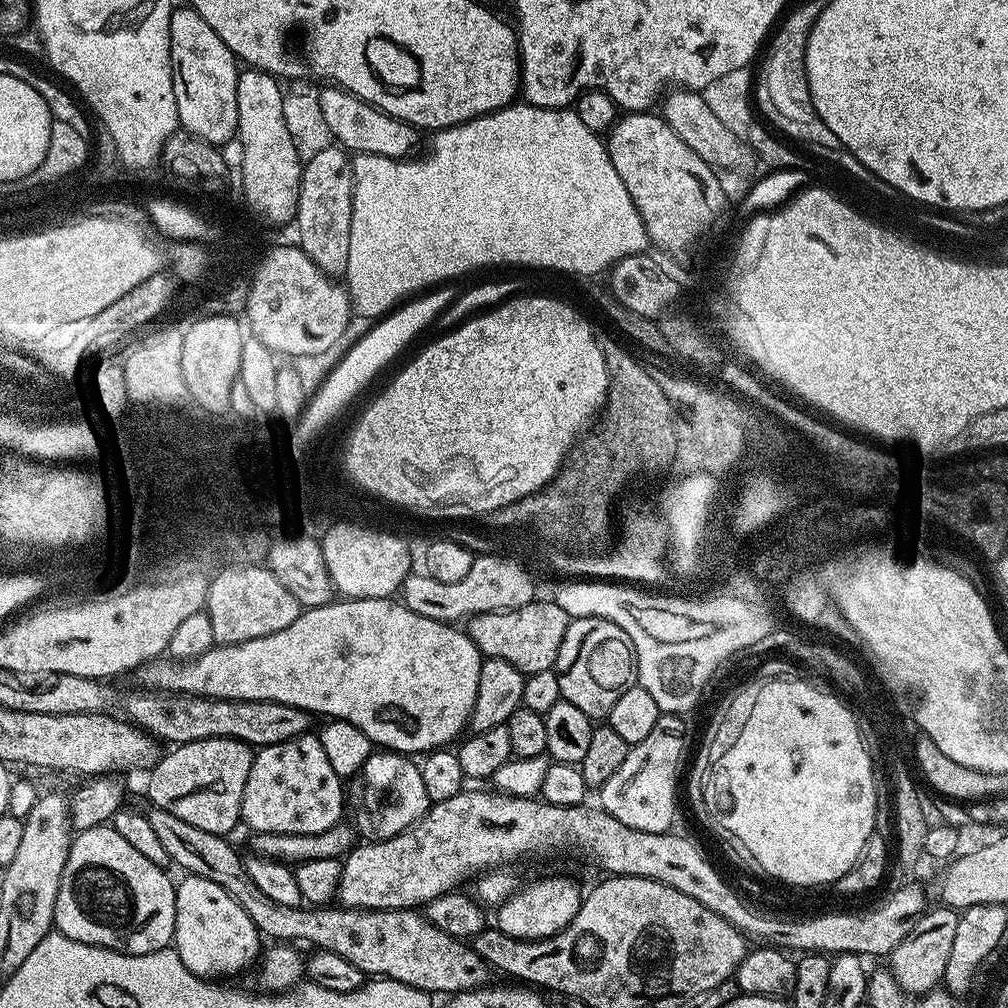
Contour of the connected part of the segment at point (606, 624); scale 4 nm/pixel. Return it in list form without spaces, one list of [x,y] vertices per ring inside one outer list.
[[[594,617],[569,619],[562,646],[558,646],[554,671],[558,678],[560,699],[570,702],[570,706],[578,706],[578,710],[582,710],[582,714],[586,714],[592,721],[603,721],[610,714],[614,702],[622,698],[624,689],[633,683],[636,662],[632,644],[626,634],[610,621]]]

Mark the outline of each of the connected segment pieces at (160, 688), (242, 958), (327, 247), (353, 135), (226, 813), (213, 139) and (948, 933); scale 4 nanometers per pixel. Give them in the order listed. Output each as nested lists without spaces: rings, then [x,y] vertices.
[[[347,598],[337,599],[331,604],[323,604],[317,608],[310,608],[301,611],[300,617],[298,617],[294,622],[290,622],[290,626],[286,626],[286,630],[278,630],[274,634],[266,634],[262,638],[254,638],[250,642],[242,642],[241,644],[223,644],[221,646],[213,646],[209,652],[202,654],[196,660],[186,660],[183,662],[177,662],[171,658],[160,658],[155,662],[149,662],[139,669],[138,675],[140,675],[140,680],[145,689],[154,692],[175,692],[181,696],[209,696],[211,700],[269,700],[270,702],[282,702],[286,706],[294,706],[295,708],[300,708],[302,711],[315,714],[317,717],[324,716],[323,718],[331,718],[333,720],[345,720],[350,722],[354,726],[358,726],[358,730],[362,730],[362,734],[366,734],[366,738],[372,740],[373,745],[379,746],[381,749],[387,750],[389,752],[398,752],[401,754],[416,754],[412,752],[420,752],[419,754],[427,754],[430,752],[435,752],[437,750],[443,749],[452,739],[455,741],[457,737],[468,727],[468,719],[470,714],[474,710],[474,702],[478,698],[478,686],[480,685],[480,666],[482,663],[482,657],[480,651],[474,646],[474,642],[470,637],[468,637],[467,631],[458,629],[459,627],[453,626],[452,624],[443,624],[438,622],[434,618],[422,618],[422,614],[414,614],[410,611],[408,607],[405,606],[399,599],[389,598],[383,600],[382,598],[362,598],[361,600],[350,600]]]
[[[191,874],[176,884],[176,921],[172,939],[178,958],[201,978],[236,976],[257,963],[262,952],[260,931],[250,922],[250,914],[218,882]]]
[[[331,144],[326,150],[319,151],[314,158],[305,161],[301,169],[299,200],[294,221],[295,228],[298,228],[297,243],[325,275],[333,278],[347,273],[350,254],[350,222],[353,216],[352,194],[352,161],[345,149]]]
[[[339,86],[322,88],[318,95],[322,114],[326,117],[326,126],[330,126],[333,141],[337,145],[343,146],[352,154],[365,152],[371,156],[385,156],[391,160],[402,158],[402,150],[405,150],[404,146],[410,138],[410,134],[406,134],[408,123],[379,112],[373,104],[367,104],[365,100],[358,99]]]
[[[206,738],[198,742],[186,742],[175,745],[165,751],[148,776],[148,804],[161,808],[166,814],[174,814],[174,818],[182,818],[182,822],[190,822],[190,826],[198,826],[198,830],[207,830],[210,834],[227,837],[241,823],[240,794],[246,786],[246,778],[250,778],[253,749],[234,738]]]
[[[173,7],[168,18],[168,54],[170,57],[170,82],[174,86],[174,102],[179,127],[207,144],[224,146],[238,132],[238,64],[236,55],[214,34],[214,29],[192,8]]]
[[[936,906],[933,912],[932,909],[925,911],[924,915],[913,923],[906,938],[902,938],[902,942],[898,942],[898,946],[890,954],[890,971],[898,986],[902,986],[902,990],[913,994],[930,992],[943,981],[959,921],[957,909]]]

